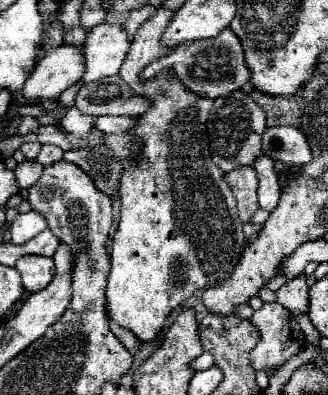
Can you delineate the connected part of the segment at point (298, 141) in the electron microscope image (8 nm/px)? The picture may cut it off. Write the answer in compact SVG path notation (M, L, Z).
M292 126L268 128L262 136L262 148L266 150L266 156L278 158L292 166L302 166L312 162L306 136Z

